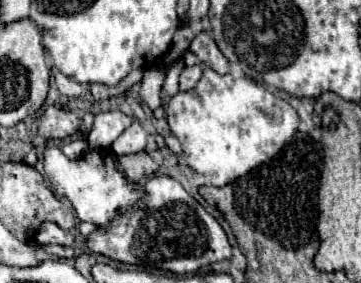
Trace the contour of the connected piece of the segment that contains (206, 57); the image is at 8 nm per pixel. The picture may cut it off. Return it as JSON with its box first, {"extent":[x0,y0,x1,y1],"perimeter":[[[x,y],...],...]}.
{"extent":[189,33,229,73],"perimeter":[[[199,33],[195,35],[195,39],[191,41],[191,47],[189,47],[191,53],[195,53],[199,57],[201,63],[205,63],[207,67],[211,67],[213,71],[217,73],[229,73],[229,61],[223,57],[223,53],[219,51],[219,47],[215,45],[213,37],[209,33]]]}

